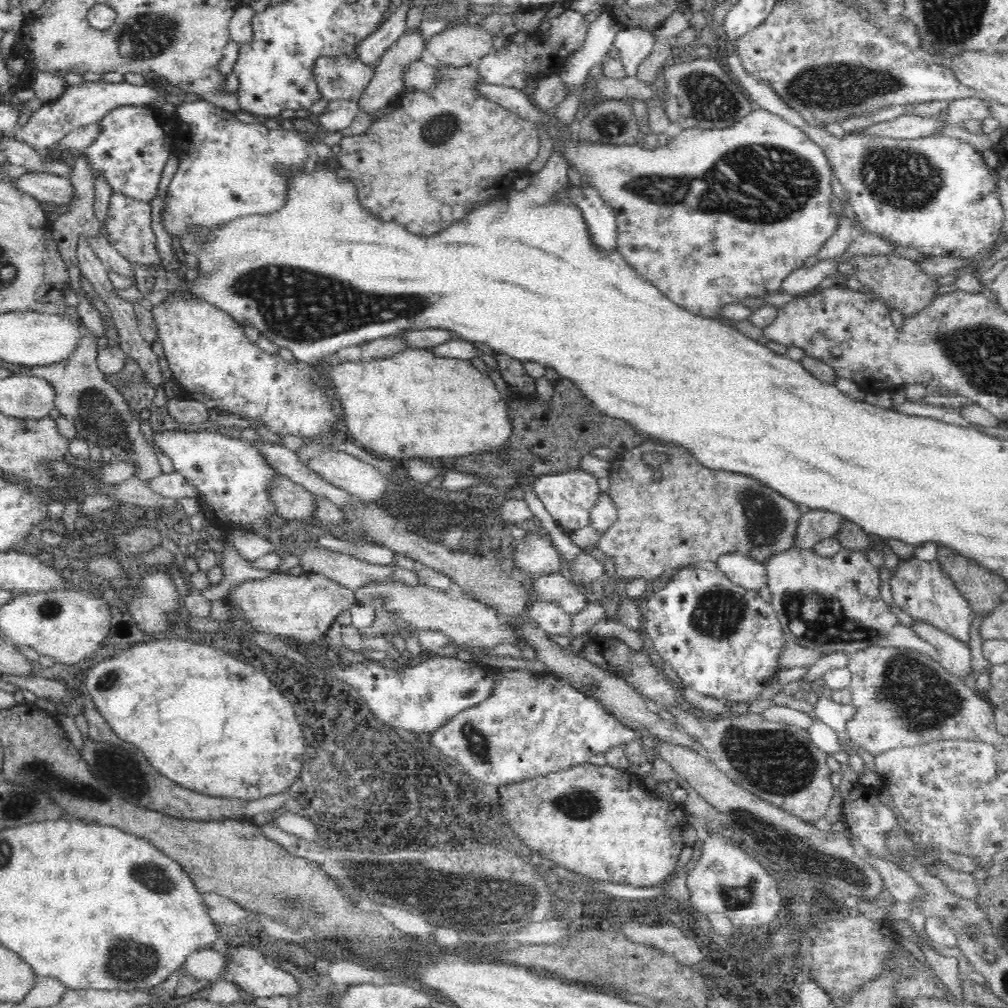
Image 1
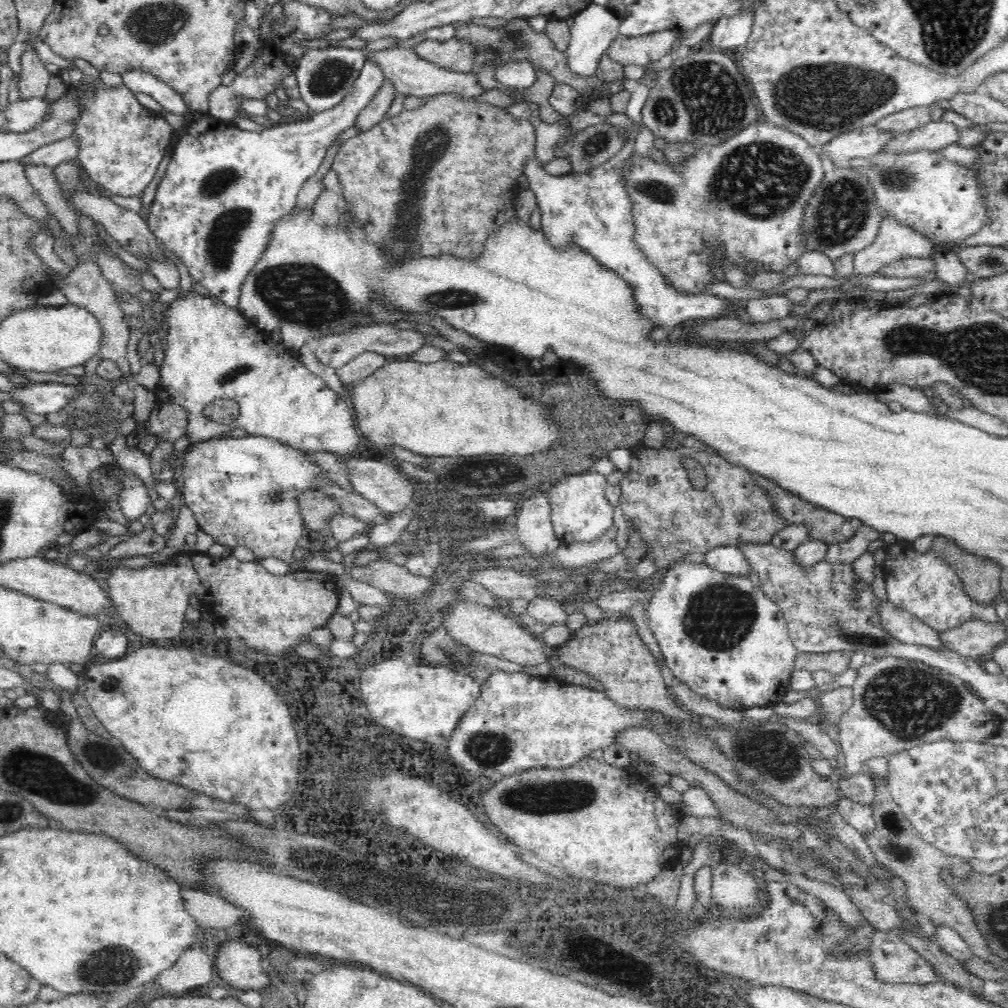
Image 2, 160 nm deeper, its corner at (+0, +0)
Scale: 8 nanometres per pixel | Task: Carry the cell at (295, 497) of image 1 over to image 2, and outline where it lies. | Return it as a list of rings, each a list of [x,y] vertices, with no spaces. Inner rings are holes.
[[[308,490],[300,494],[296,503],[300,505],[304,528],[310,530],[322,530],[334,514],[342,513],[338,501],[320,490]]]

